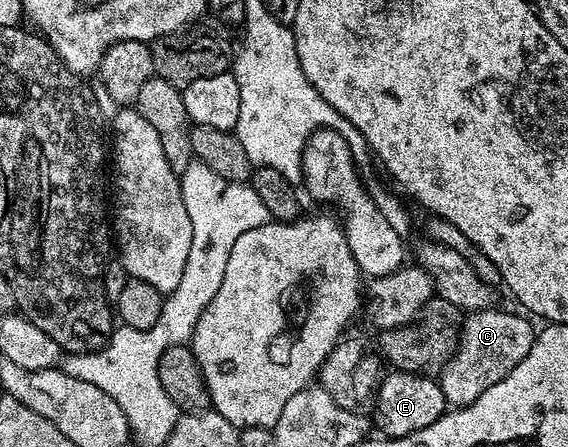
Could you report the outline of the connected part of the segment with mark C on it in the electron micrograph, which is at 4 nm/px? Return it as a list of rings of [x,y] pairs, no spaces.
[[[500,307],[484,308],[468,313],[461,322],[461,337],[453,357],[441,367],[439,383],[445,395],[446,405],[453,408],[465,408],[483,390],[491,390],[495,382],[507,378],[531,350],[535,328],[532,328],[521,316],[513,312],[500,312]]]

